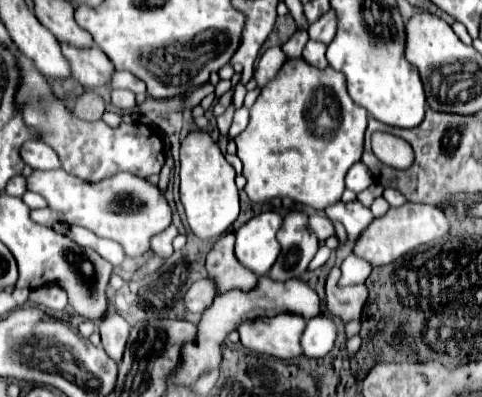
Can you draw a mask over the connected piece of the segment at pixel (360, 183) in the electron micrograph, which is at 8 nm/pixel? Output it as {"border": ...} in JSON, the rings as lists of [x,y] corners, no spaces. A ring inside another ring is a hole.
{"border":[[[357,161],[357,163],[347,171],[347,177],[345,177],[347,189],[359,193],[359,191],[367,189],[371,183],[373,183],[373,173],[371,173],[361,161]]]}

